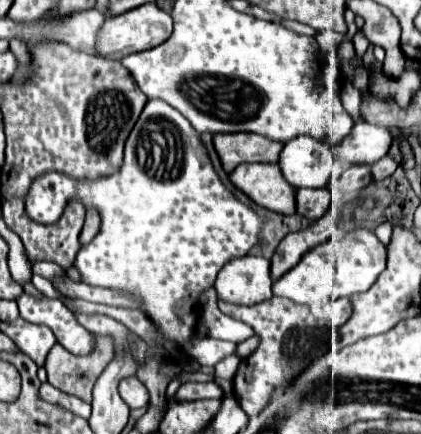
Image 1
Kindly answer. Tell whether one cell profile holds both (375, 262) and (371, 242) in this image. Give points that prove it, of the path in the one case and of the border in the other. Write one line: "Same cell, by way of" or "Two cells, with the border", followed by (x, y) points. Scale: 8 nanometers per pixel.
Same cell, by way of (374, 252)

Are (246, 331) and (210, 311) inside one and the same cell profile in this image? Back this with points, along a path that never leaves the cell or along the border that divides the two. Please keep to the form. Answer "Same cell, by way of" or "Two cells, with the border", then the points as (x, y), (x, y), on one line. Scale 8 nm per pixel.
Same cell, by way of (236, 331), (214, 325)

